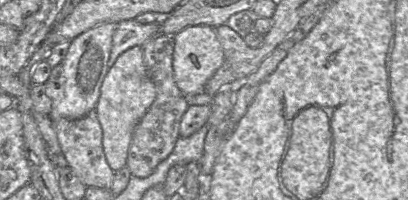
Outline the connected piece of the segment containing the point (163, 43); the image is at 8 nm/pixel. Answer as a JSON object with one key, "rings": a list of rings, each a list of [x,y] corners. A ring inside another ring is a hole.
{"rings":[[[160,34],[142,46],[144,64],[149,78],[155,85],[156,98],[133,131],[126,167],[135,177],[150,176],[156,167],[172,153],[180,137],[180,122],[189,106],[187,97],[178,88],[174,79],[174,37]]]}

